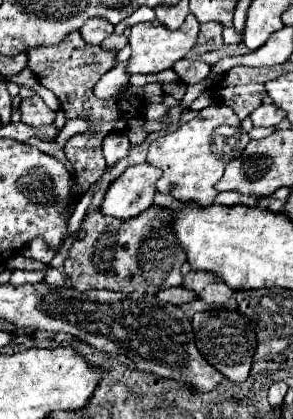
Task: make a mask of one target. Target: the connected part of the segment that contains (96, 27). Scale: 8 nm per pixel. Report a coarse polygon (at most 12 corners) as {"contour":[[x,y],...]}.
{"contour":[[89,19],[79,31],[85,43],[99,45],[113,33],[105,19]]}

